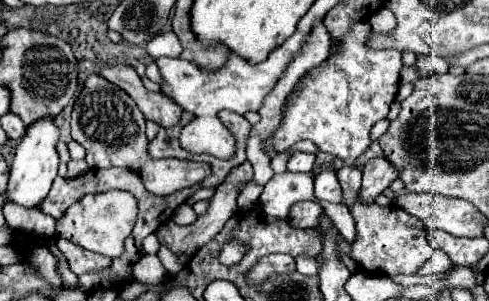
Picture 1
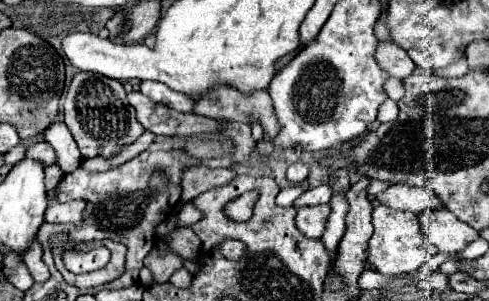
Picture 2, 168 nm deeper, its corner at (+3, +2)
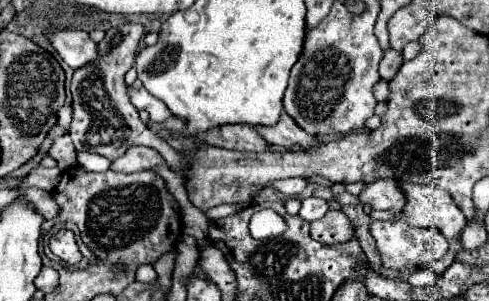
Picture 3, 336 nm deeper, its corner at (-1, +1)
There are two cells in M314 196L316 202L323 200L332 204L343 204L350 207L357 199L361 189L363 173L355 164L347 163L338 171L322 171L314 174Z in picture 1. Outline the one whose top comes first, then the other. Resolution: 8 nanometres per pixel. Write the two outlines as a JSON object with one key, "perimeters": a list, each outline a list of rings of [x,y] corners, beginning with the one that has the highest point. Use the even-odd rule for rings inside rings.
{"perimeters":[[[[347,163],[337,171],[337,178],[344,195],[345,206],[350,207],[357,199],[357,191],[361,189],[363,173],[355,164]]],[[[322,171],[314,174],[314,196],[316,202],[323,200],[332,204],[343,204],[344,195],[337,178],[337,171]]]]}

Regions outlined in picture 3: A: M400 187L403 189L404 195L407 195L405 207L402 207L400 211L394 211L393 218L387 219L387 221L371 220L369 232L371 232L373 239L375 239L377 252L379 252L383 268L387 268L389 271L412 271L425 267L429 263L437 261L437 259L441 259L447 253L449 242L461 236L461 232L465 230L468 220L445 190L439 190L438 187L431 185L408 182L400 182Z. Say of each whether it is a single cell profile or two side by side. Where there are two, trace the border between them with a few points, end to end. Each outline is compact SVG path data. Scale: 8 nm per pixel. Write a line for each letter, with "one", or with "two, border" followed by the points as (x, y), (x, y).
A: two, border (402, 210), (403, 217), (412, 226), (434, 227), (448, 242)

